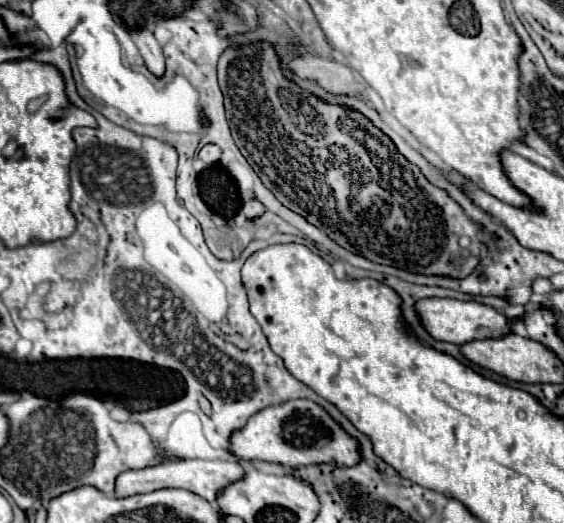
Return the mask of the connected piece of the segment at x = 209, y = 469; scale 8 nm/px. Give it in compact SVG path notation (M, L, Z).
M174 460L174 462L162 462L158 466L128 470L120 474L116 480L116 496L124 498L134 494L154 492L160 488L184 488L206 498L210 504L216 504L216 494L220 494L224 486L230 486L232 482L238 482L240 478L244 478L244 468L234 460Z

